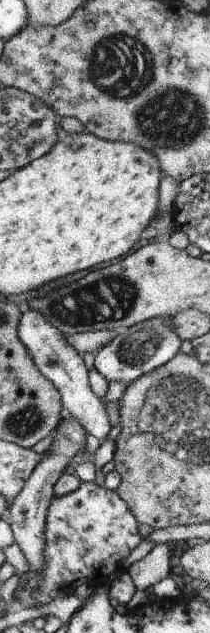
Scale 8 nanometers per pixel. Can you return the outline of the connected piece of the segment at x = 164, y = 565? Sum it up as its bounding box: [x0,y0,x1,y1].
[125,544,171,610]

